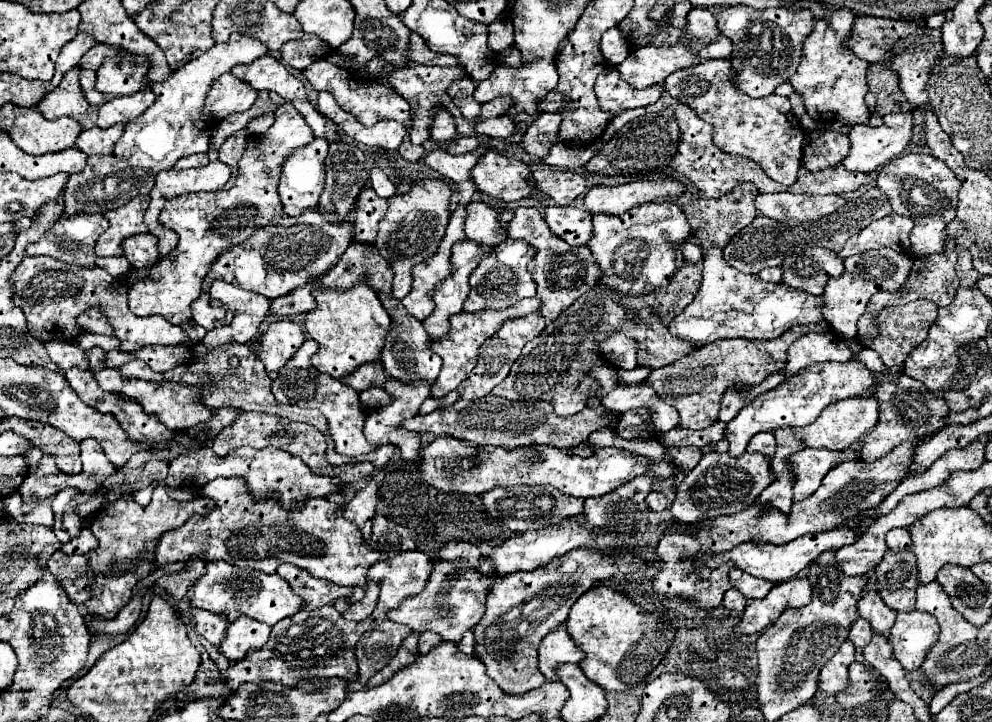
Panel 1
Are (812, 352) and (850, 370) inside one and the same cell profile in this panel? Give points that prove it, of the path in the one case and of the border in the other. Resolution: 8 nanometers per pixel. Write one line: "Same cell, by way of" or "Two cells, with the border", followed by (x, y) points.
Two cells, with the border (784, 381), (790, 381), (797, 373), (802, 372), (807, 367), (824, 362), (845, 362), (853, 358)

